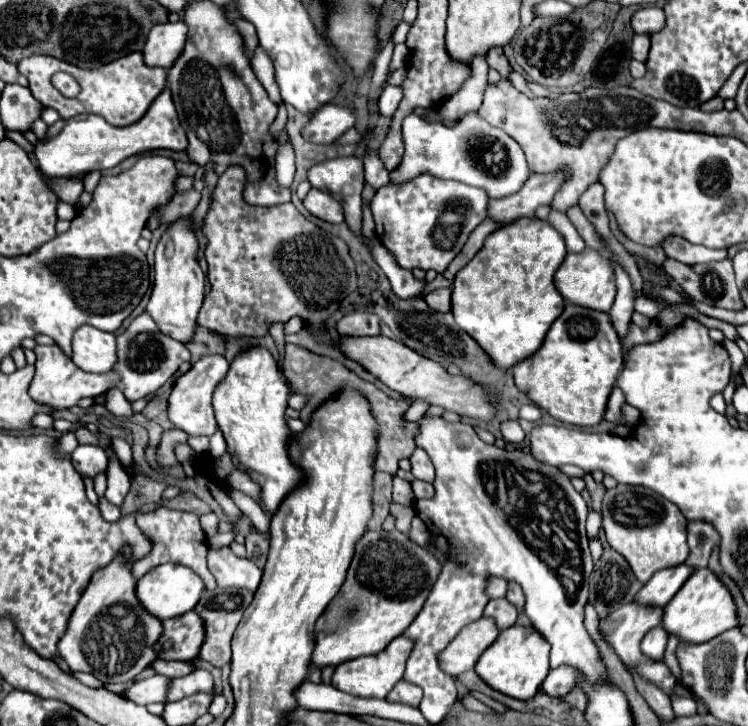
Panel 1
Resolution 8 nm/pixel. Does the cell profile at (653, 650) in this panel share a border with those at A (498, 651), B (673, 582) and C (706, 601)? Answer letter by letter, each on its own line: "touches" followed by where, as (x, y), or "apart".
A: apart
B: apart
C: touches (664, 629)

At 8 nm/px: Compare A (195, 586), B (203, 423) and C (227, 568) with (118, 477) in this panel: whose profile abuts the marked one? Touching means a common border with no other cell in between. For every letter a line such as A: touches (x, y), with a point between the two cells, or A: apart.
A: apart
B: apart
C: apart

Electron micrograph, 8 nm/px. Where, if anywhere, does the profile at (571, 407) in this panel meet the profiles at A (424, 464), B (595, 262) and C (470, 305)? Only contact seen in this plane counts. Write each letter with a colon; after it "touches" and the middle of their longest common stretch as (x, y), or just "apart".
A: apart
B: touches (586, 307)
C: touches (543, 340)

